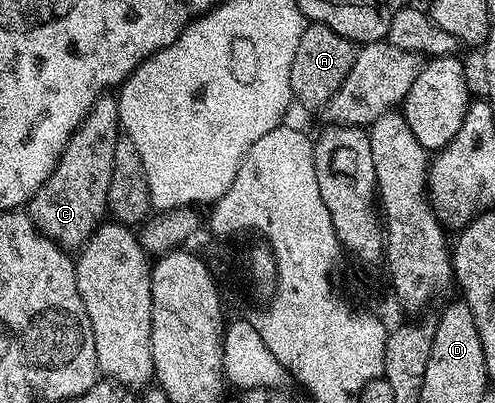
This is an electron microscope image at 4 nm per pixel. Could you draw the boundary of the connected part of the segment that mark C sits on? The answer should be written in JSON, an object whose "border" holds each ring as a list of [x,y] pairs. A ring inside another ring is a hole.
{"border":[[[114,96],[100,97],[72,132],[48,180],[30,197],[28,213],[32,224],[36,224],[39,232],[48,236],[48,240],[55,242],[61,250],[81,250],[107,217],[108,184],[112,184],[112,164],[116,160],[118,137],[118,99]]]}

